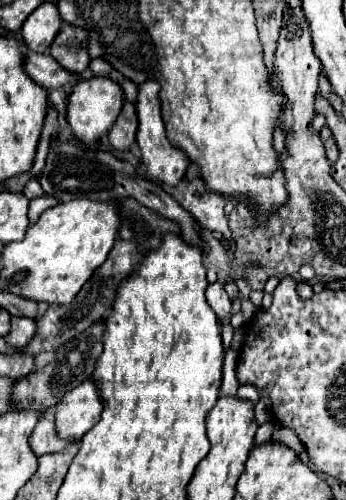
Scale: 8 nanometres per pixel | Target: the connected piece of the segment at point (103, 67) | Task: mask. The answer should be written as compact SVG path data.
M93 58L89 68L93 70L93 74L95 74L95 76L109 76L109 72L113 70L113 68L111 68L111 64L109 64L109 62L105 62L105 60L101 60L101 58Z

